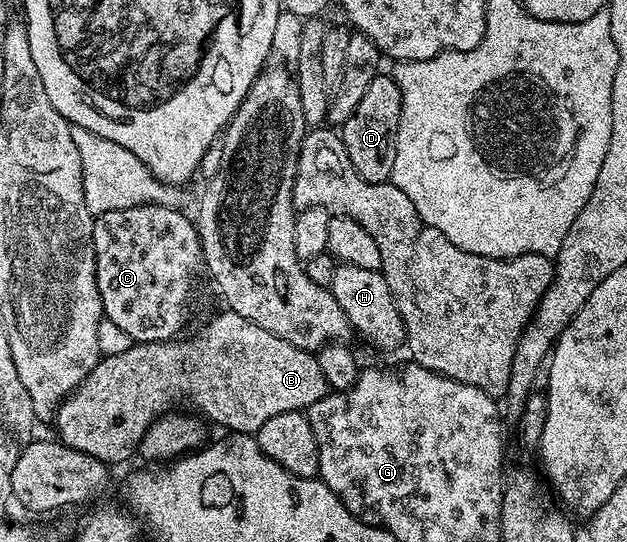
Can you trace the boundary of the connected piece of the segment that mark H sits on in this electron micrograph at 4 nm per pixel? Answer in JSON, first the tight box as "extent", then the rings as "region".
{"extent":[330,263,405,351],"region":[[[340,263],[332,278],[330,288],[334,301],[346,313],[349,328],[356,331],[372,347],[380,351],[396,351],[405,346],[404,322],[398,313],[398,305],[386,285],[386,277],[380,271],[358,269],[358,265]]]}

